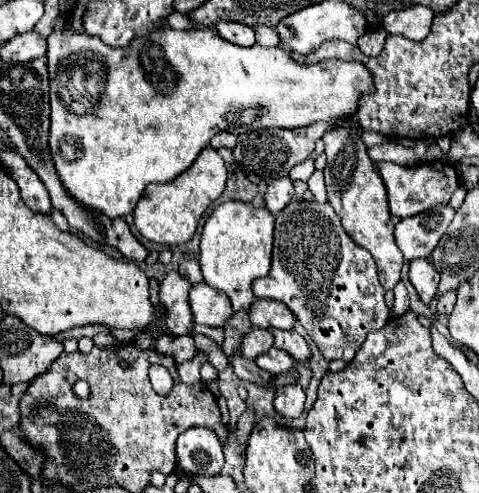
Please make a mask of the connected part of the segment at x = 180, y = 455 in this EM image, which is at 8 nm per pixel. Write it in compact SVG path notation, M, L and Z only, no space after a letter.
M195 426L177 438L177 466L199 476L215 476L223 466L223 446L209 428Z

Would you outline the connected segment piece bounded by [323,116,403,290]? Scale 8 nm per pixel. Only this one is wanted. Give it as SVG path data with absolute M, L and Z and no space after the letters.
M357 116L339 118L337 124L323 134L327 166L325 166L325 184L329 190L329 204L341 216L341 224L353 240L371 252L377 262L377 274L383 288L393 288L399 282L403 256L395 244L391 212L387 204L387 188L381 180L381 174L375 168L375 162L367 154L367 146L361 138L361 126Z

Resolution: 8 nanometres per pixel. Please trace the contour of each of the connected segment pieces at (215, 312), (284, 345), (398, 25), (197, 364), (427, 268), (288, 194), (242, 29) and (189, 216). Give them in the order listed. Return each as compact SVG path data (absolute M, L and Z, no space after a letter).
M205 282L191 288L189 306L195 322L211 328L225 328L225 324L233 316L229 298L223 292L209 288Z
M271 330L271 334L275 338L275 348L281 348L281 350L289 352L297 362L307 360L311 356L303 336L297 334L295 330Z
M411 6L405 10L389 12L383 18L383 28L387 34L397 34L409 40L423 40L429 34L433 10L423 6Z
M199 358L185 360L185 362L181 362L177 368L179 368L181 382L185 382L185 384L195 384L195 382L201 380L201 374L199 374L199 370L201 370L201 360L199 360Z
M427 258L413 260L411 268L409 268L409 280L415 286L419 298L425 304L429 304L439 286L439 276L437 276L437 270L433 268L431 260L427 260Z
M279 178L267 186L265 192L265 206L271 210L271 214L279 214L293 198L293 182L289 178Z
M219 20L217 24L213 24L213 28L219 32L221 38L225 38L231 44L237 44L237 46L253 46L255 44L255 32L253 32L253 28L249 28L245 24Z
M211 146L203 148L197 160L175 180L165 184L149 184L145 188L133 212L135 228L147 240L163 244L163 246L179 246L189 242L209 204L223 194L225 180L227 180L227 168L223 164L223 158L217 154L215 148Z

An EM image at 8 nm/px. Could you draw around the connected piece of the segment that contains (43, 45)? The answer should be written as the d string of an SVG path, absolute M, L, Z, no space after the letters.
M33 30L21 36L15 36L11 44L1 48L1 58L13 60L13 62L29 62L29 60L41 58L45 52L47 52L47 38Z

